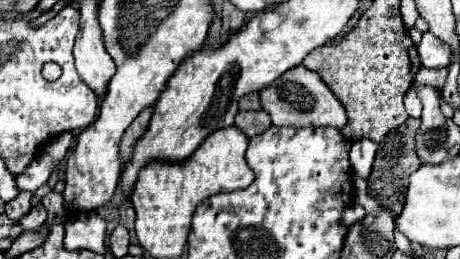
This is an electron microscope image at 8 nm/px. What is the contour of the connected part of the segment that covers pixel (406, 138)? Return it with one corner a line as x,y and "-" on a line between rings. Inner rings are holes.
409,117
407,123
403,123
403,127
397,127
395,131
385,135
385,139
379,143
375,165
373,165
373,171
371,171
371,175
367,179
369,195
373,199
377,199
383,207
387,207
387,209
391,209
395,213
399,213
403,209
409,175
413,171
417,171
419,165
421,165
421,161
419,161
419,157
415,153
415,133
419,129
419,123
421,123
421,119

